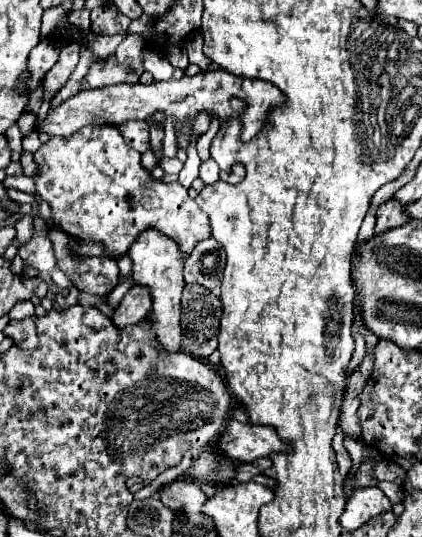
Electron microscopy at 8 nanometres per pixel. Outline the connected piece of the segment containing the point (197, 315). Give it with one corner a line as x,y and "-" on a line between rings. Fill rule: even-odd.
185,284
181,300
183,350
195,358
209,358
217,348
221,298
201,284

